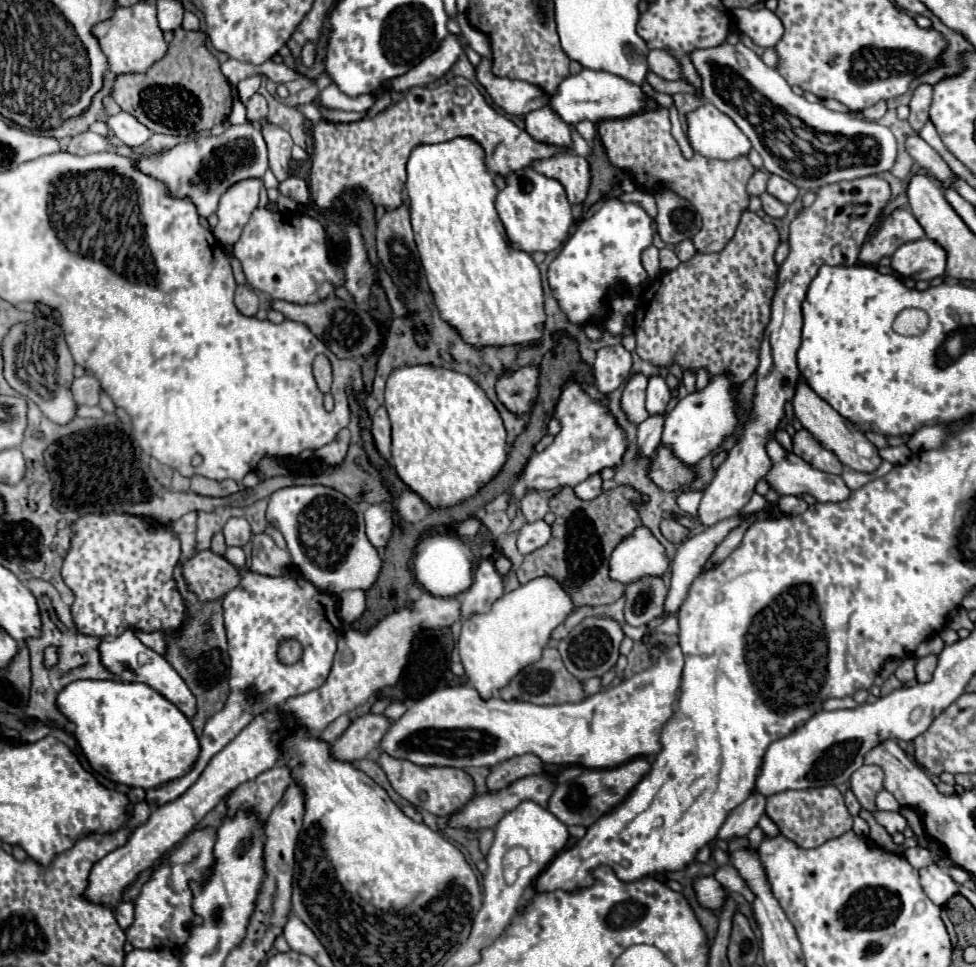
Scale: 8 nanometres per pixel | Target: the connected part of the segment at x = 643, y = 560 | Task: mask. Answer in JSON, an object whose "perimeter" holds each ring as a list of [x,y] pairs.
{"perimeter":[[[638,526],[610,554],[608,576],[620,584],[632,584],[646,576],[662,576],[670,566],[664,546],[646,526]]]}

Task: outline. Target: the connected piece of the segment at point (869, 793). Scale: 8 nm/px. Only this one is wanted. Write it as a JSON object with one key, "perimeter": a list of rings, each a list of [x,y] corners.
{"perimeter":[[[864,764],[852,774],[850,786],[864,810],[870,812],[876,810],[876,794],[884,788],[882,780],[884,780],[884,772],[876,764]]]}

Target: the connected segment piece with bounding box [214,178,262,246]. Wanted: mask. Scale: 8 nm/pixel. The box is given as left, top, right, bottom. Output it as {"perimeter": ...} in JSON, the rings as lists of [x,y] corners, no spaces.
{"perimeter":[[[250,178],[246,182],[238,182],[232,186],[222,198],[218,206],[218,224],[214,226],[214,236],[224,246],[232,246],[238,242],[242,228],[246,226],[250,214],[258,206],[258,192],[262,182]]]}

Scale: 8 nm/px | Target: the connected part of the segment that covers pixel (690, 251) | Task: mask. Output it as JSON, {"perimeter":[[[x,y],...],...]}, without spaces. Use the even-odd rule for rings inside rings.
{"perimeter":[[[682,240],[682,242],[676,244],[674,252],[676,252],[676,256],[678,256],[682,262],[686,262],[686,260],[690,260],[690,258],[696,254],[696,248],[694,248],[692,240]]]}

